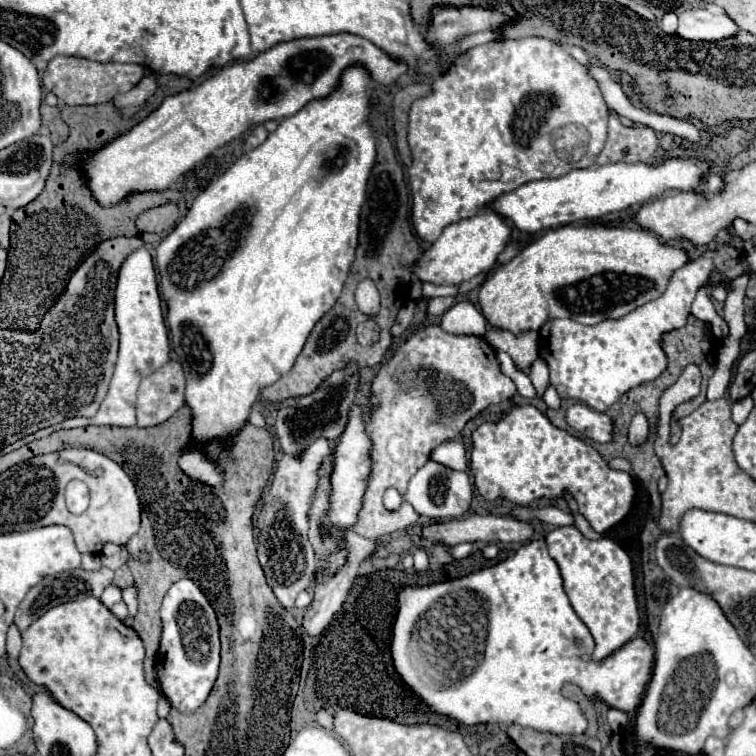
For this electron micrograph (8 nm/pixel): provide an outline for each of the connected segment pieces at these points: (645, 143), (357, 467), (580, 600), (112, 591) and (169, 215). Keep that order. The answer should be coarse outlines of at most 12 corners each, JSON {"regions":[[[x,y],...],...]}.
{"regions":[[[610,113],[596,165],[646,163],[658,147],[650,127]],[[360,407],[332,453],[330,523],[352,527],[370,473]],[[576,527],[546,535],[602,661],[638,633],[632,561]],[[116,585],[102,593],[100,601],[110,609],[122,601],[122,589]],[[174,203],[138,215],[136,227],[162,233],[178,221]]]}

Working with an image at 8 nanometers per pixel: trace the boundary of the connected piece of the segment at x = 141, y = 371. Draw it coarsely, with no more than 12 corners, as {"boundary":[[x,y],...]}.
{"boundary":[[144,247],[116,285],[120,351],[110,389],[90,419],[74,417],[58,429],[136,425],[142,377],[170,361],[156,271]]}

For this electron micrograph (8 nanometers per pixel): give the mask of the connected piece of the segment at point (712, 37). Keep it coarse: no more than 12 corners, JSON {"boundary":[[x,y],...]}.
{"boundary":[[686,5],[678,35],[690,41],[732,37],[738,25],[726,13]]}

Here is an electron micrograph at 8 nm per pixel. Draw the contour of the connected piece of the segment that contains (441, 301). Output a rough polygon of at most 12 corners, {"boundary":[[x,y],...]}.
{"boundary":[[436,297],[428,303],[432,317],[442,317],[454,297]]}

